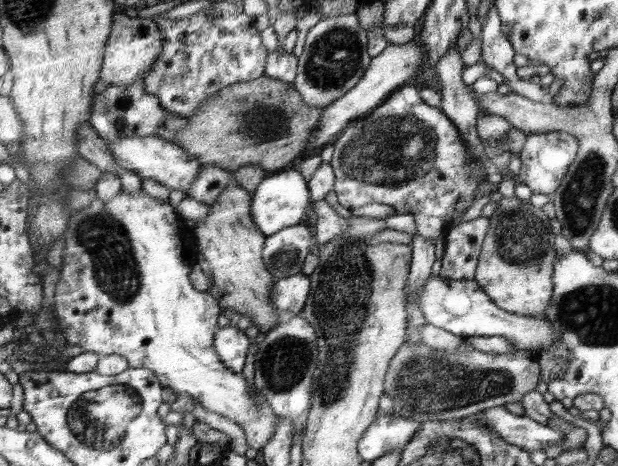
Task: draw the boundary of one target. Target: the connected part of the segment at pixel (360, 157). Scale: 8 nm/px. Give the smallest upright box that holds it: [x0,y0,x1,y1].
[330,46,493,279]

